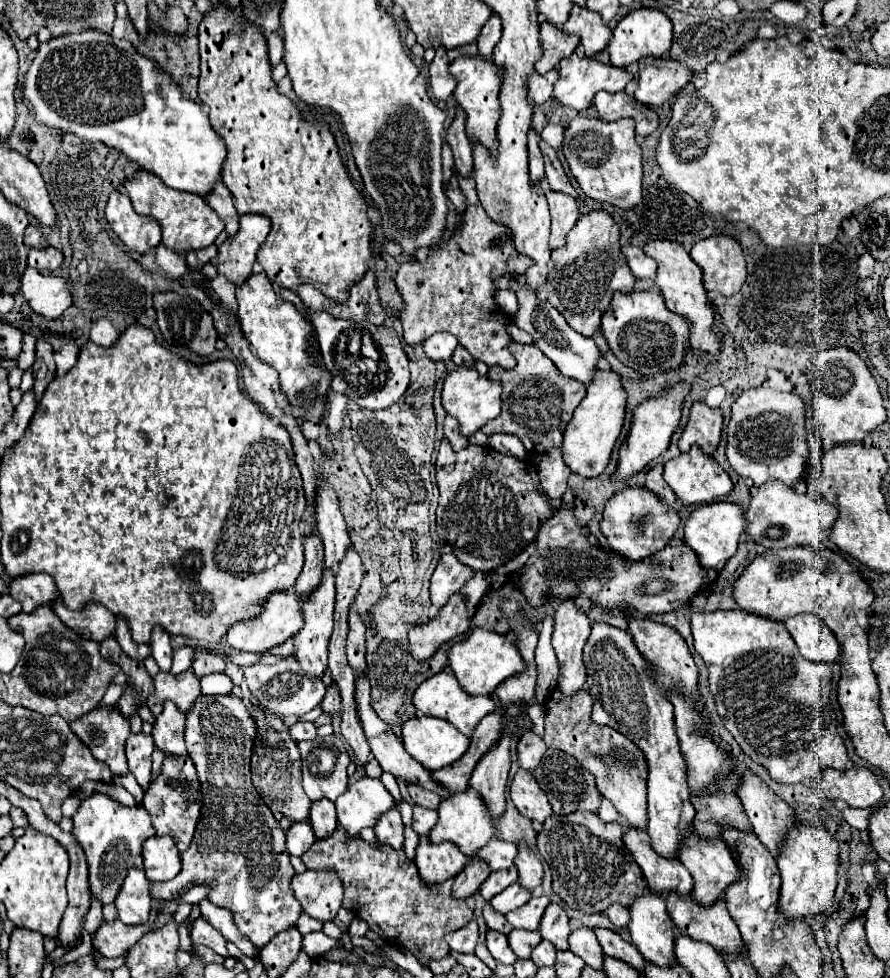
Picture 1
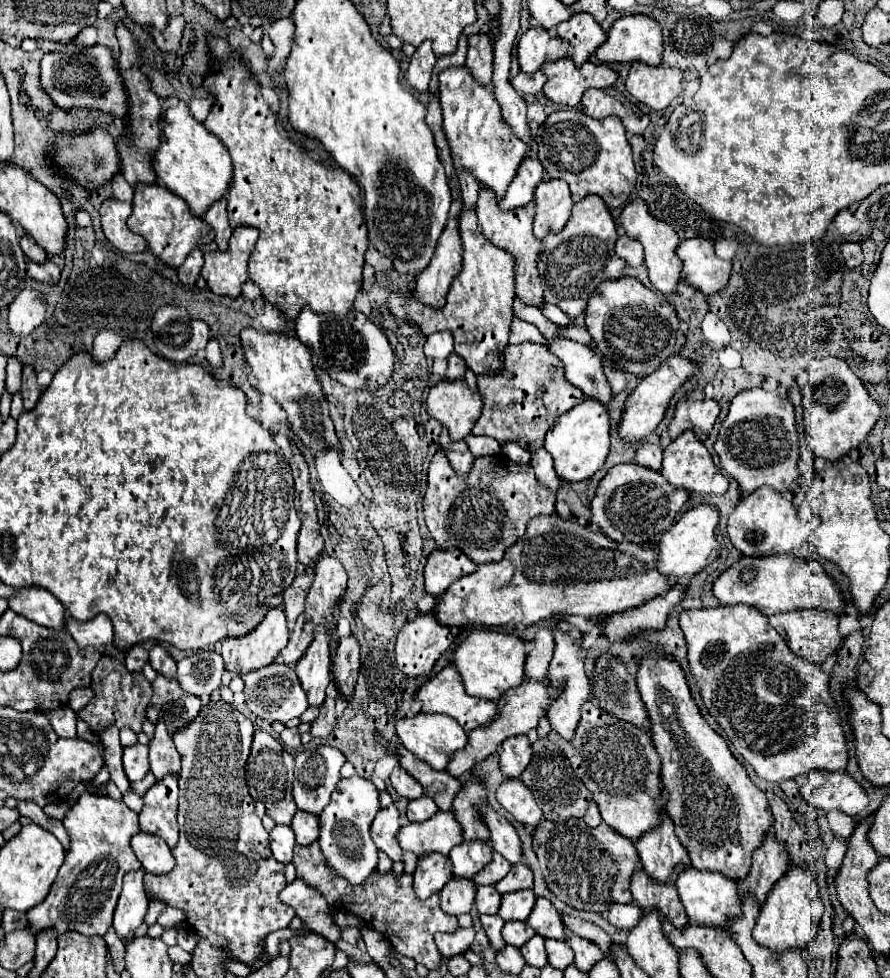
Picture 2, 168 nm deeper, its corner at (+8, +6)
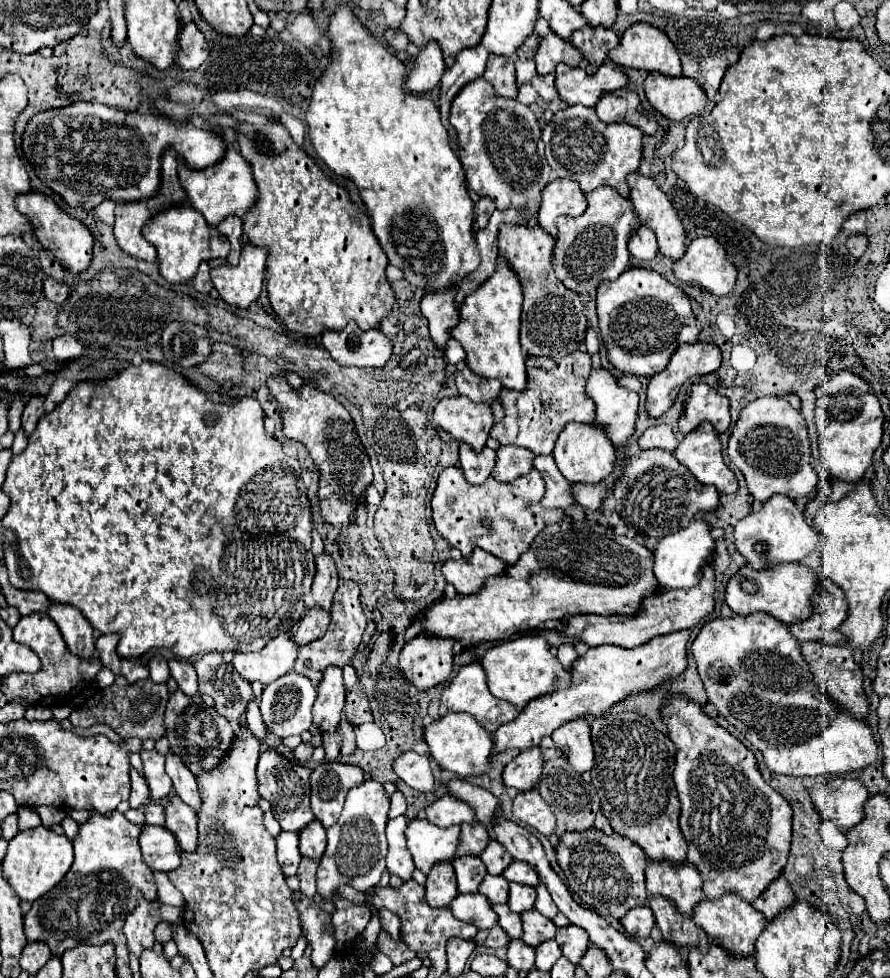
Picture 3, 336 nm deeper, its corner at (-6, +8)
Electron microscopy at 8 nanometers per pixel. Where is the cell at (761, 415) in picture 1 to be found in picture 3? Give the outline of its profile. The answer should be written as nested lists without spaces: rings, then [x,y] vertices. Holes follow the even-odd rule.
[[[767,396],[749,402],[731,432],[729,458],[743,472],[751,496],[759,502],[773,494],[783,494],[791,500],[807,498],[817,486],[817,474],[811,466],[807,424],[799,410],[793,410],[785,398]]]

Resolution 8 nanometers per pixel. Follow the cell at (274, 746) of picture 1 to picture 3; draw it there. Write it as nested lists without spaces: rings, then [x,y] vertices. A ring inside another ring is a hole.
[[[267,748],[261,756],[259,756],[259,764],[257,764],[257,788],[259,794],[263,798],[267,798],[271,802],[271,812],[277,818],[277,822],[281,824],[281,830],[285,832],[301,832],[311,820],[315,820],[311,806],[309,806],[309,776],[311,770],[299,762],[289,762],[283,756],[279,756],[273,748]]]

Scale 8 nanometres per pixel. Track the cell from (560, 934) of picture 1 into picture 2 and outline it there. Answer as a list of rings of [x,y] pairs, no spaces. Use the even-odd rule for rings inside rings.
[[[537,898],[527,924],[543,938],[565,940],[565,924],[561,922],[561,912],[547,898]]]

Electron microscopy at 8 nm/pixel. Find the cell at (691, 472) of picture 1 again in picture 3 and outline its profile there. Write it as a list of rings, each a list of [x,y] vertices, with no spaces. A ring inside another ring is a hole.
[[[709,422],[699,424],[677,446],[675,456],[683,462],[701,484],[711,484],[719,492],[737,492],[737,478],[721,456],[719,434]]]

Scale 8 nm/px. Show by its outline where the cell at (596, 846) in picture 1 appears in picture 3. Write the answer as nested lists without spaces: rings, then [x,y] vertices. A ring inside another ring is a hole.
[[[589,828],[585,832],[567,832],[559,840],[557,862],[565,872],[571,892],[589,910],[605,910],[619,920],[631,908],[643,906],[647,900],[647,856],[637,844],[631,844],[631,840],[625,840],[619,834],[605,836],[597,828]]]

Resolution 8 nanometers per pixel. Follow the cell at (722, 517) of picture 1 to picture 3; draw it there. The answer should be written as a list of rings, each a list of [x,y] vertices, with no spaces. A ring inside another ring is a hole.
[[[693,520],[687,528],[661,538],[653,552],[653,574],[659,582],[659,588],[677,590],[677,588],[697,586],[701,580],[703,566],[707,566],[713,558],[713,550],[715,550],[715,540],[711,538],[711,528],[701,520]]]

